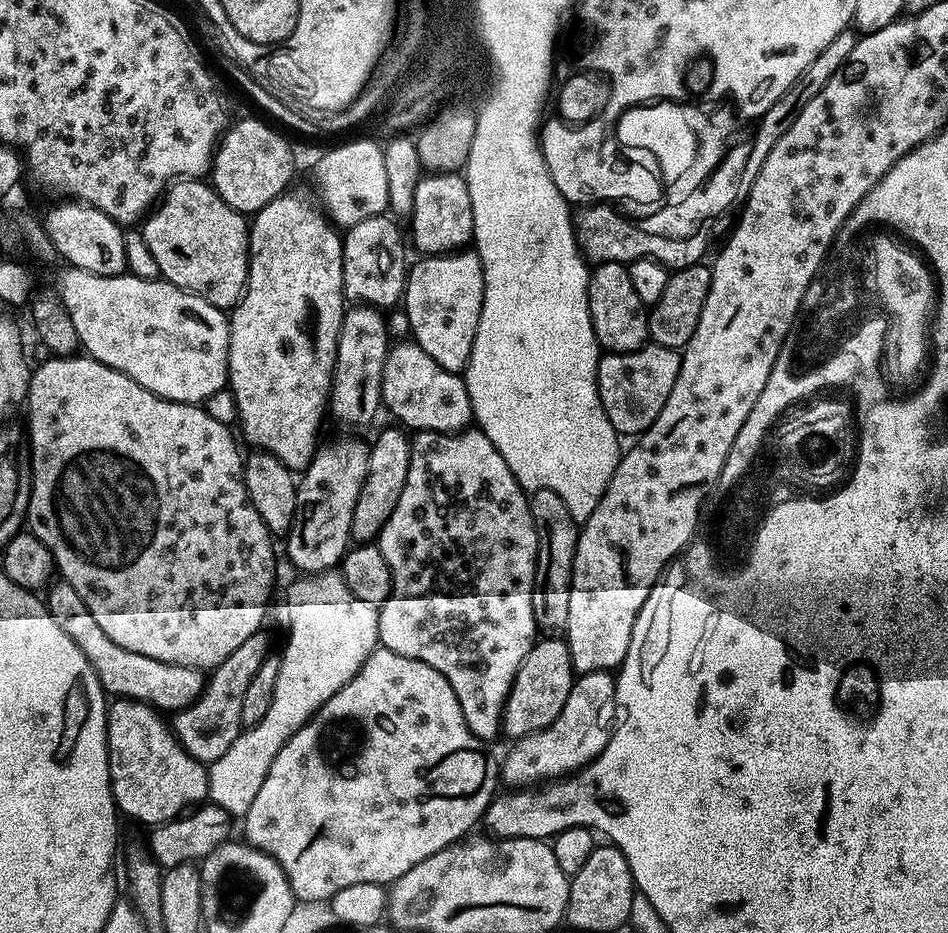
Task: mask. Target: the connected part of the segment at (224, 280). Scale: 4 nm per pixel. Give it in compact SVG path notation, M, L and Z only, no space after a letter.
M200 178L175 181L144 217L142 231L163 279L206 298L216 308L235 308L248 284L250 224L245 213L222 202L211 183Z

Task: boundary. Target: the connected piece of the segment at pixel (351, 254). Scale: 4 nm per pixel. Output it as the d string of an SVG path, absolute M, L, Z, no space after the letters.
M381 214L379 216L371 216L370 218L362 218L362 222L358 222L353 228L347 229L343 233L342 239L344 245L342 246L342 282L344 283L344 295L349 301L357 304L367 304L373 308L381 310L388 310L392 303L399 301L404 295L404 281L406 279L406 263L404 264L404 244L406 248L406 240L400 237L400 228L395 224L397 221L391 215Z

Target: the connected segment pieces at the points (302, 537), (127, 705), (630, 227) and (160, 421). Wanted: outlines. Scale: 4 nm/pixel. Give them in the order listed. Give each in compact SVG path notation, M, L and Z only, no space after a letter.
M344 434L341 440L333 444L321 443L317 447L314 458L308 467L303 469L299 477L297 492L297 509L294 510L293 522L286 533L288 540L288 560L300 574L315 574L335 569L344 558L352 540L352 518L354 505L358 502L358 494L362 490L362 482L366 482L366 466L368 465L369 441L359 440L359 435Z
M116 698L108 705L108 769L112 796L116 799L117 809L140 824L148 824L147 826L167 824L168 821L181 815L189 807L188 803L196 806L209 799L209 769L202 761L195 760L180 745L180 739L176 737L169 721L161 713L151 705L137 700Z
M601 202L581 207L575 213L576 241L581 252L589 261L596 264L618 262L627 266L634 260L641 260L650 256L660 264L685 268L688 264L699 264L705 259L702 235L695 234L684 240L671 240L670 238L658 237L657 234L648 234L627 215L624 217L622 213L615 212L612 208L615 207Z
M87 354L52 356L33 367L28 387L28 432L26 428L26 464L30 469L28 489L27 527L33 536L50 550L59 575L74 586L86 602L90 614L98 626L114 638L118 646L134 650L134 654L146 654L146 658L158 658L158 662L174 662L178 666L194 666L211 670L217 668L246 638L261 631L264 611L272 596L272 579L276 572L276 552L272 549L274 536L258 518L258 510L250 502L244 485L244 461L242 451L232 437L229 425L210 418L203 406L164 400L150 390L138 386L134 378L93 360Z

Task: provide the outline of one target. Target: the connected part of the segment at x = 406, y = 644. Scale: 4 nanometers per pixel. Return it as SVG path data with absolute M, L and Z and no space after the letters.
M472 426L459 432L417 431L411 437L411 442L408 451L406 486L402 486L398 506L394 506L394 514L390 514L386 526L378 537L382 558L386 558L386 566L390 566L392 575L390 594L386 602L378 608L378 630L380 631L378 640L383 647L389 648L394 654L402 654L402 658L414 658L418 662L426 662L426 666L434 666L434 670L438 670L438 674L442 674L446 682L450 682L450 690L454 690L458 698L458 706L462 706L462 714L470 731L478 739L492 742L496 735L498 737L501 735L504 700L508 697L508 691L512 689L518 666L538 639L532 605L538 534L530 514L529 497L514 478L510 466L506 466L502 454L498 454L494 442L490 442L490 438L486 438L486 434L480 431L479 427Z

